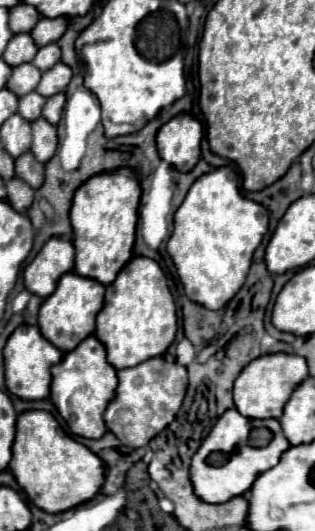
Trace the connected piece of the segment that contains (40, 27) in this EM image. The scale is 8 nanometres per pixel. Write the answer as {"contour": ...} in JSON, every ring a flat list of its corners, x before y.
{"contour":[[42,17,30,35,36,41,36,47,44,47,48,43,58,41,66,33,66,27,68,27,68,21,64,17,56,17,56,19]]}

